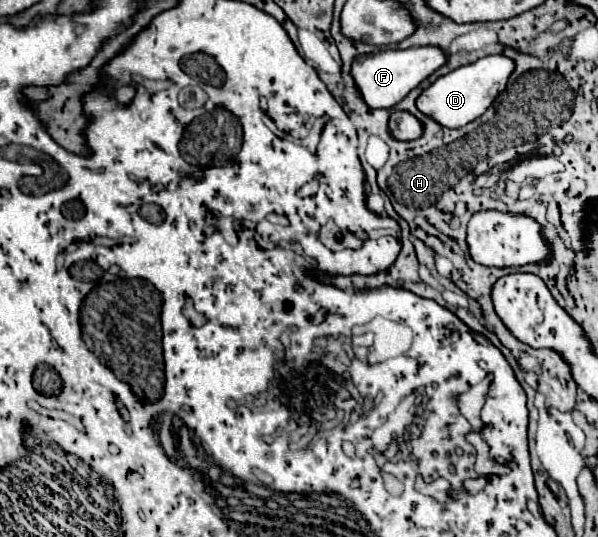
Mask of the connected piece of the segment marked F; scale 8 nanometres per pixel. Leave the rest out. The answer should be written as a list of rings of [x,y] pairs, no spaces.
[[[420,46],[408,50],[382,50],[374,54],[362,54],[354,58],[350,76],[358,94],[370,108],[394,108],[412,88],[426,80],[434,70],[446,62],[446,56],[436,46]]]

